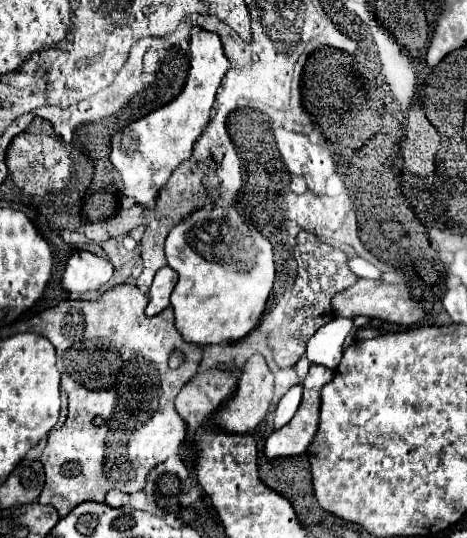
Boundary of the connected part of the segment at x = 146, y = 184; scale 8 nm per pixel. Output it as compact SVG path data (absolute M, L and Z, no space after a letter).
M194 27L190 39L190 69L188 73L174 73L184 77L184 87L176 99L144 115L112 135L112 167L122 179L122 195L132 197L142 209L154 209L160 189L168 183L172 171L192 157L192 145L210 121L216 89L230 69L216 33Z

